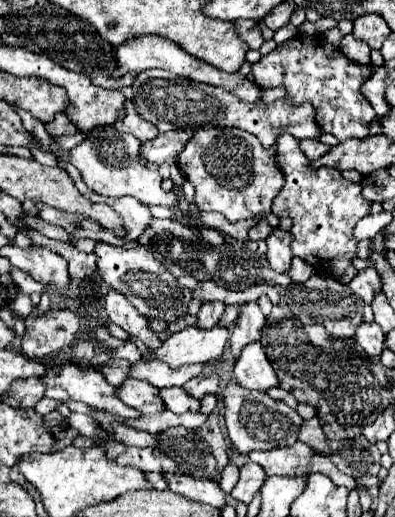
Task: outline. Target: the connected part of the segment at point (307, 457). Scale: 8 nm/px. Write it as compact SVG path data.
M295 442L293 446L279 448L279 450L275 448L275 450L269 451L253 451L248 456L251 461L259 464L265 470L267 476L321 472L339 486L345 486L349 490L355 488L355 480L351 476L341 474L329 458L325 458L321 454L313 454L313 450L303 442Z

